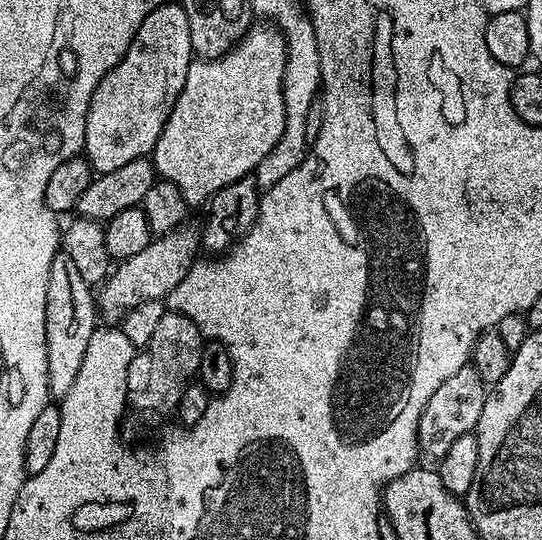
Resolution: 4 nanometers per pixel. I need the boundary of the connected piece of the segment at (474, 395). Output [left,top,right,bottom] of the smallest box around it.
[418,366,486,462]

